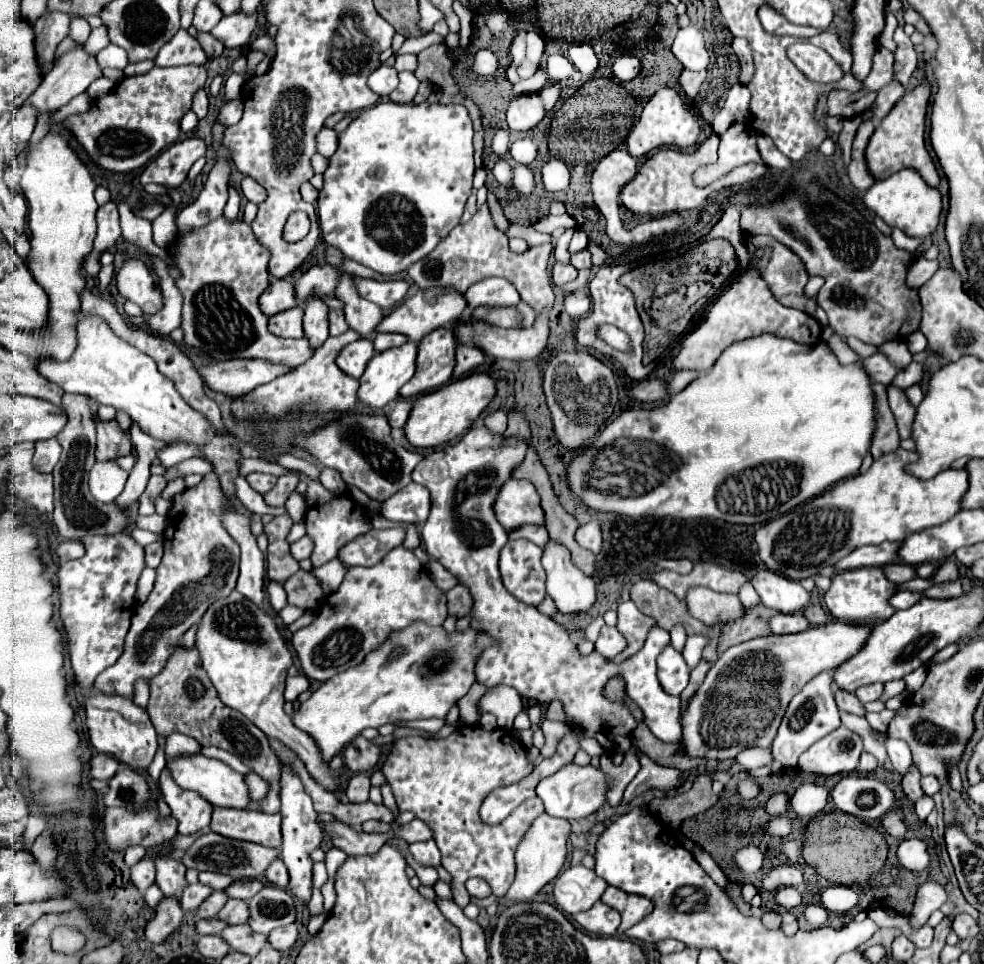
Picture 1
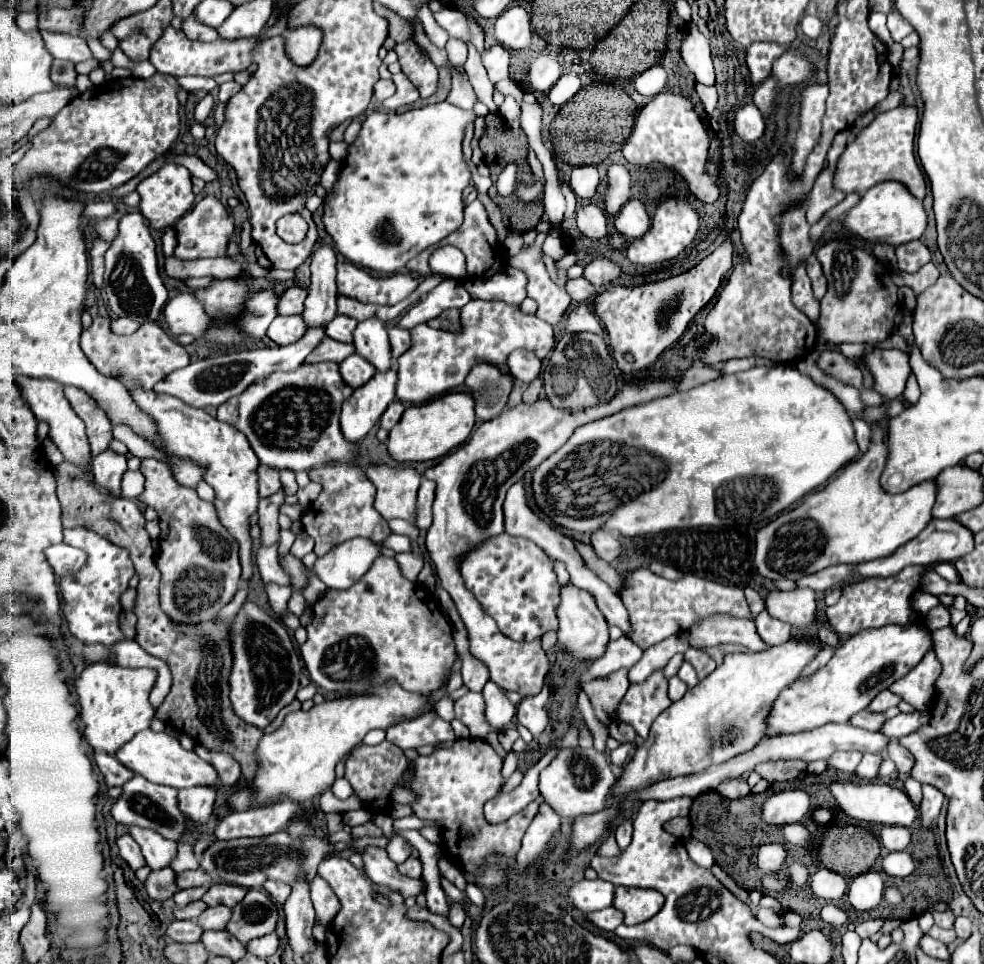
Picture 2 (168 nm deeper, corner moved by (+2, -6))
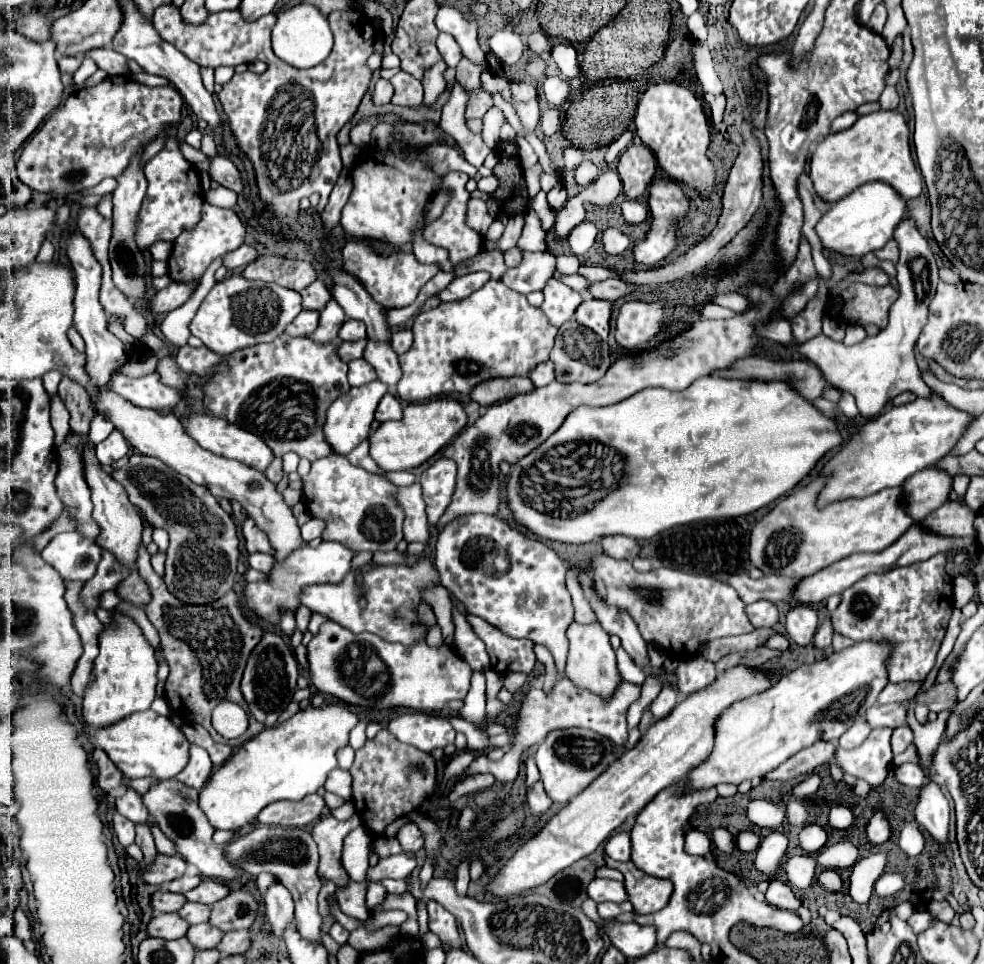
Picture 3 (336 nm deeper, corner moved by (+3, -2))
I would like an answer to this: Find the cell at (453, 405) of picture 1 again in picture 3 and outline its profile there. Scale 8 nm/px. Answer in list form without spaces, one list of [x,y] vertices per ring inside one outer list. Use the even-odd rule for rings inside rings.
[[[438,397],[424,403],[410,403],[400,421],[386,421],[370,437],[370,455],[386,471],[404,471],[422,465],[446,447],[468,423],[464,405],[454,397]]]

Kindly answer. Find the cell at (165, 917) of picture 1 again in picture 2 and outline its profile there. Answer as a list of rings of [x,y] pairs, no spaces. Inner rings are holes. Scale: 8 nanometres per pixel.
[[[153,869],[149,873],[149,877],[145,879],[145,889],[147,889],[149,897],[157,899],[157,901],[173,897],[173,893],[177,891],[175,871],[173,869]]]

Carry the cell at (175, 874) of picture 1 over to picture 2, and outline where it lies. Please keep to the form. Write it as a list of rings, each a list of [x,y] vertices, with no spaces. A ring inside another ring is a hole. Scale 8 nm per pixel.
[[[129,825],[129,835],[139,843],[145,861],[151,869],[161,869],[171,865],[175,853],[177,853],[177,843],[171,839],[161,837],[159,833],[155,833],[153,829],[143,829],[137,825]]]

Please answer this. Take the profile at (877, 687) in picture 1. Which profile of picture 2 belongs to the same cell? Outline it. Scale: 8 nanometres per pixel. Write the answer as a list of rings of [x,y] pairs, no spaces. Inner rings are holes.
[[[887,689],[887,691],[879,693],[879,695],[877,695],[877,697],[871,701],[871,705],[869,705],[869,711],[883,713],[883,711],[887,711],[889,707],[895,707],[899,701],[901,701],[901,699],[899,699],[899,697],[895,697],[895,693],[891,693],[891,691]]]

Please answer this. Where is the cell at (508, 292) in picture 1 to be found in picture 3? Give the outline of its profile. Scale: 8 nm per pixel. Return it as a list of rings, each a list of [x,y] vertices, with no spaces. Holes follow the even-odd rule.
[[[522,251],[522,261],[516,267],[510,267],[500,281],[522,295],[528,295],[532,291],[544,289],[544,283],[552,277],[552,271],[556,269],[556,259],[550,253],[532,253]]]

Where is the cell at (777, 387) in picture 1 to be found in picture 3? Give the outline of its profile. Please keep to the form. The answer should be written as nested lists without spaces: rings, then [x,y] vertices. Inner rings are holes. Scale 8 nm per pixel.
[[[700,377],[684,391],[668,391],[662,387],[644,389],[642,393],[636,393],[634,397],[628,397],[626,401],[620,401],[618,405],[608,405],[602,409],[574,409],[570,417],[562,423],[562,427],[550,435],[548,441],[544,441],[534,453],[526,455],[526,459],[518,461],[518,465],[512,467],[508,485],[506,485],[506,501],[508,507],[514,513],[514,519],[536,533],[538,537],[550,539],[550,541],[562,541],[562,543],[590,543],[606,535],[626,535],[634,539],[650,539],[658,535],[660,531],[666,531],[670,527],[688,525],[692,521],[704,521],[704,519],[728,519],[728,517],[740,517],[750,515],[770,503],[774,503],[778,497],[792,491],[804,477],[810,475],[810,471],[818,465],[818,461],[834,447],[842,443],[842,435],[836,427],[836,421],[830,417],[824,417],[802,393],[798,393],[790,383],[786,381],[760,381],[760,379],[720,379],[720,377]]]

